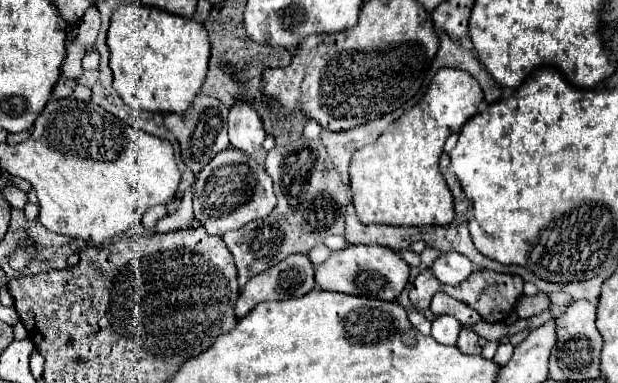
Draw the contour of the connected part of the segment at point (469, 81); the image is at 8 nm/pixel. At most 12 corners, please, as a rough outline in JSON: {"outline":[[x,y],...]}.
{"outline":[[437,70],[425,96],[353,154],[363,224],[445,226],[445,140],[483,90]]}

